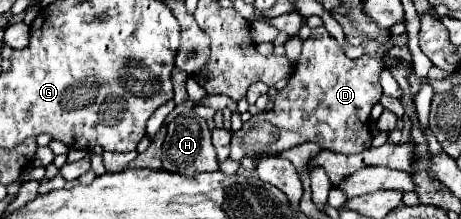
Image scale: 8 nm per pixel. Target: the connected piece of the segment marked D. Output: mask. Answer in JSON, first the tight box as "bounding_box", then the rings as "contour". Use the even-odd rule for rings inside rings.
{"bounding_box":[230,27,394,161],"contour":[[[326,27],[312,29],[312,35],[304,41],[302,55],[288,85],[276,93],[272,121],[260,121],[252,127],[244,125],[240,131],[234,131],[230,159],[242,161],[244,157],[268,157],[304,141],[316,141],[322,149],[334,149],[344,155],[368,149],[372,143],[370,111],[382,95],[382,87],[378,83],[382,53],[394,46],[387,42],[374,55],[348,59]]]}

